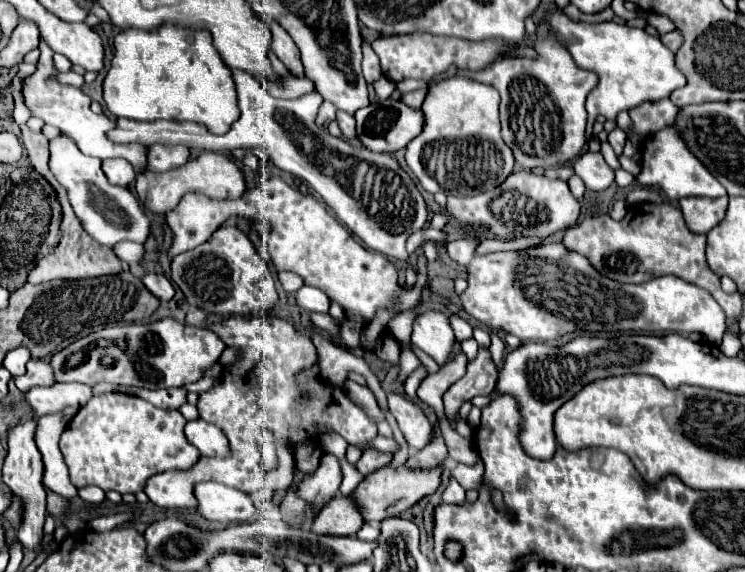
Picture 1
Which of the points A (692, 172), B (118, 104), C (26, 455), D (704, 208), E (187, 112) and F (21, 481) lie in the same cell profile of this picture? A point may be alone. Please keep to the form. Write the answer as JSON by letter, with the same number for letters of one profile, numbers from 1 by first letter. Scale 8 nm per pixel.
{"A":1,"B":2,"C":3,"D":4,"E":2,"F":3}

